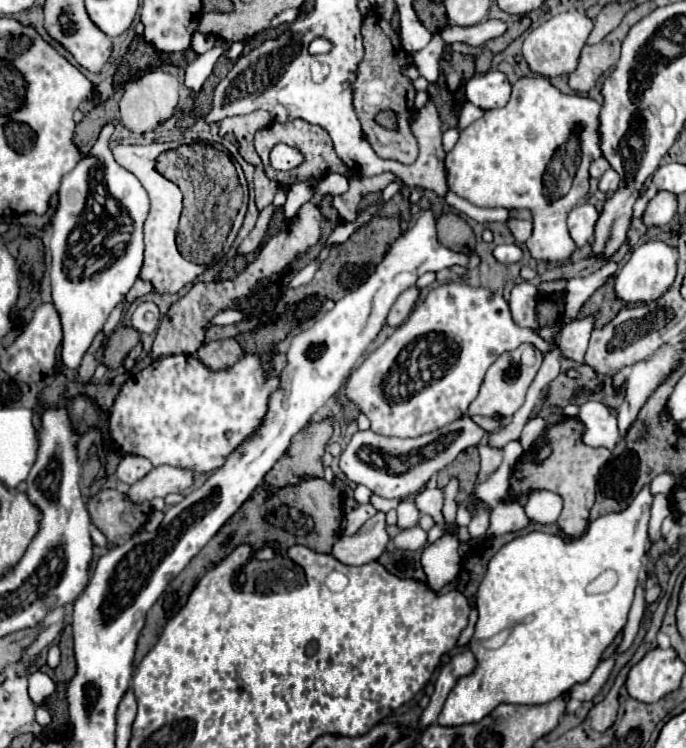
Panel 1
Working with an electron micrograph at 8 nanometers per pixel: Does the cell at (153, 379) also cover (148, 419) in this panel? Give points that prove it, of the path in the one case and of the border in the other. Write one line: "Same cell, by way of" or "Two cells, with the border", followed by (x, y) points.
Same cell, by way of (148, 417)

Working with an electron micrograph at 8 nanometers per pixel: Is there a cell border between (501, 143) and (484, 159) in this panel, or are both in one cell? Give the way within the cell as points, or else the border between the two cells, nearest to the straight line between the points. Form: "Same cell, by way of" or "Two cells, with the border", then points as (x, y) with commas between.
Same cell, by way of (490, 148)

